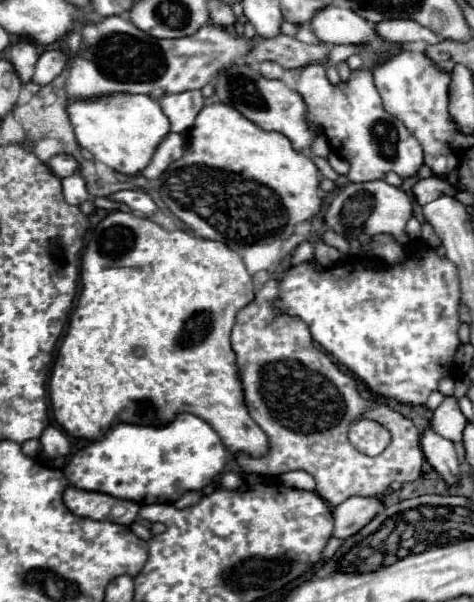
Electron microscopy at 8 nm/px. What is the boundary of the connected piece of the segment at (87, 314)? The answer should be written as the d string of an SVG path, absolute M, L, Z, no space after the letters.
M113 211L87 243L81 257L81 281L83 293L49 379L53 415L69 435L95 441L119 423L163 427L181 413L193 413L217 431L227 451L267 455L269 439L247 411L229 341L235 311L253 299L253 281L237 251L189 231L167 231L147 217Z

